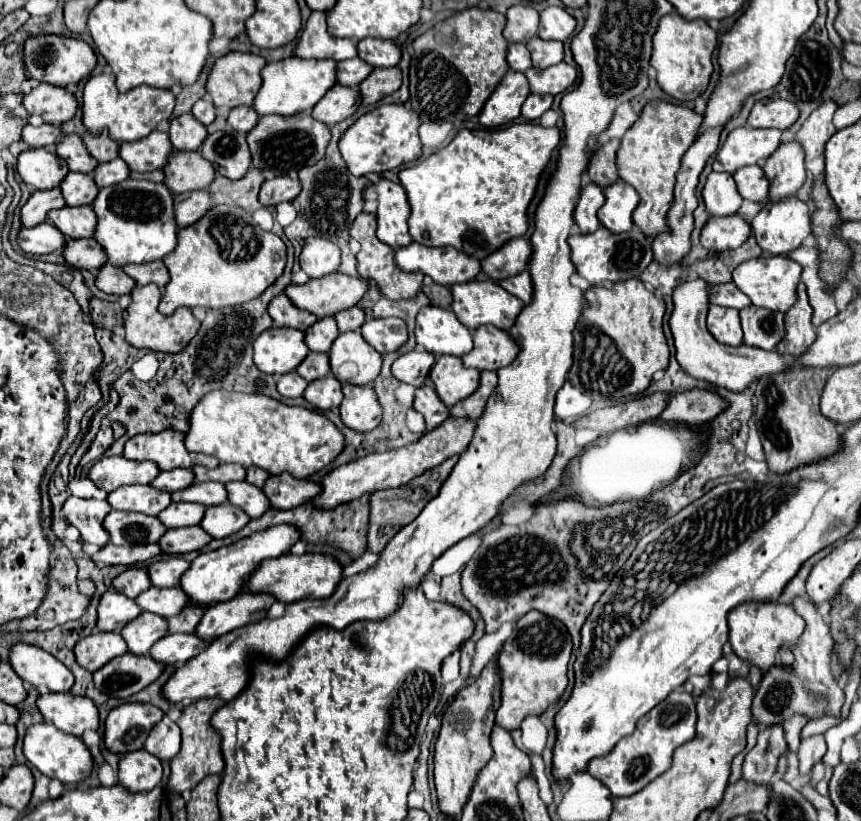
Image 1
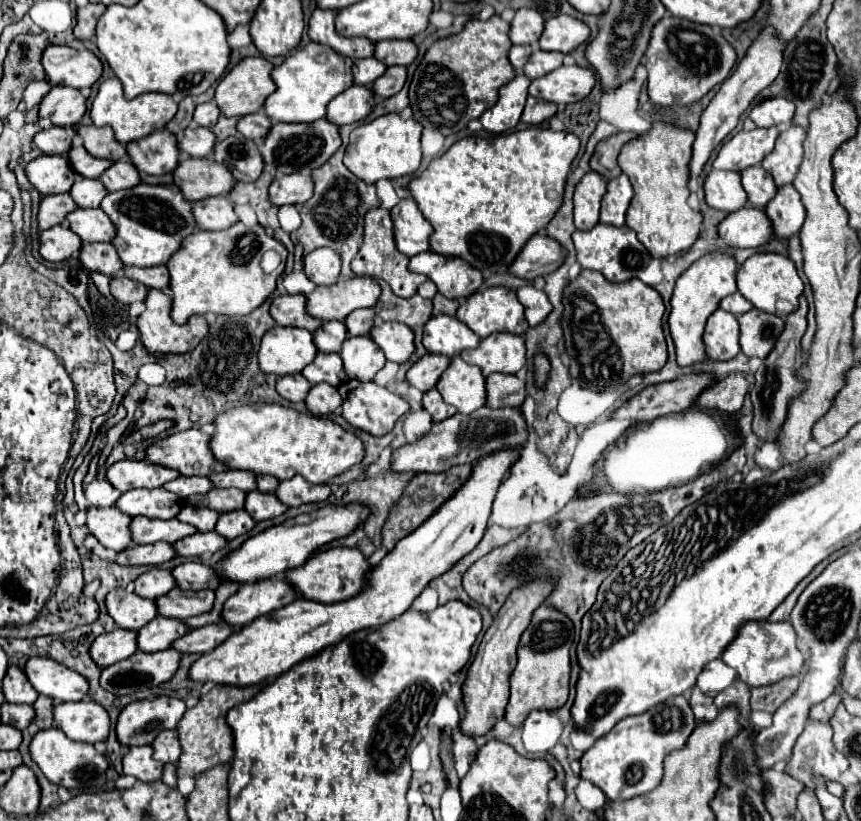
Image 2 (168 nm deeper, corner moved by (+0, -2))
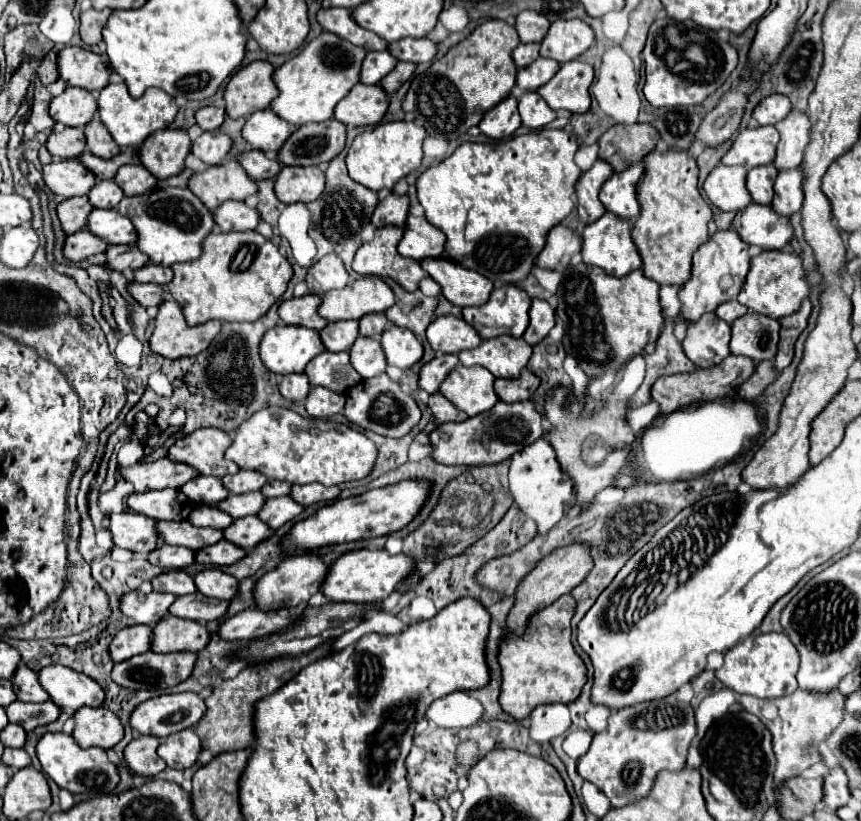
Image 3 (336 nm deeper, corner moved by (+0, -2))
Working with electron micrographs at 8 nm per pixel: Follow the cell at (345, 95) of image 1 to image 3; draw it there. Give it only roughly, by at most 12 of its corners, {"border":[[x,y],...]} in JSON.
{"border":[[360,84],[338,102],[346,126],[374,126],[388,108],[386,92]]}

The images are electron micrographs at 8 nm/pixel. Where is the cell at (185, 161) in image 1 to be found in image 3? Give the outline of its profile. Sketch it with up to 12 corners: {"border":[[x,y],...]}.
{"border":[[234,160],[192,174],[188,188],[214,210],[256,194]]}

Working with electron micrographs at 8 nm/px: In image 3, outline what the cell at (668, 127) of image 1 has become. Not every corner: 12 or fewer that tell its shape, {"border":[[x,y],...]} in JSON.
{"border":[[652,150],[632,240],[644,276],[682,286],[710,238],[696,160]]}

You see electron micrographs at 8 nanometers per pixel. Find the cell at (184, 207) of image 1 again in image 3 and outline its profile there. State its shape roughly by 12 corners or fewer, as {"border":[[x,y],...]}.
{"border":[[226,200],[214,210],[222,232],[254,230],[260,216],[244,202]]}

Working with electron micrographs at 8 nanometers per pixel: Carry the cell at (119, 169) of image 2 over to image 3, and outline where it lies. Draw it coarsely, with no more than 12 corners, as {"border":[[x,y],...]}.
{"border":[[122,166],[114,182],[126,196],[156,188],[156,178],[142,166]]}

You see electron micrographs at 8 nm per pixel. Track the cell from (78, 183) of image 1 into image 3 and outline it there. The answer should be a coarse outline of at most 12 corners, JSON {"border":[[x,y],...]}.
{"border":[[98,180],[86,196],[94,208],[116,208],[124,198],[114,180]]}

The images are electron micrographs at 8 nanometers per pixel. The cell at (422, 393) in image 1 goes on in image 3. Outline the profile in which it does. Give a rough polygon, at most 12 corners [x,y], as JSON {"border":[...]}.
{"border":[[440,392],[430,394],[428,408],[438,424],[466,418]]}

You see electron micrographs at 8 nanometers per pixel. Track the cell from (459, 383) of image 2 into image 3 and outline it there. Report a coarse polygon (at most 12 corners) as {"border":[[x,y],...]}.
{"border":[[456,366],[440,392],[466,416],[498,402],[494,376]]}

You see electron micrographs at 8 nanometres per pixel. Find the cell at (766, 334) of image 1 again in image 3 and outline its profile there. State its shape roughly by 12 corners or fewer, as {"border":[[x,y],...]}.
{"border":[[748,310],[732,324],[730,352],[776,354],[778,320]]}

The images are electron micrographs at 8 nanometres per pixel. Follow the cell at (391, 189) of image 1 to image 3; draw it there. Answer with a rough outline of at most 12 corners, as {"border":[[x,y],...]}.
{"border":[[424,218],[404,234],[398,252],[412,260],[442,254],[446,238]]}

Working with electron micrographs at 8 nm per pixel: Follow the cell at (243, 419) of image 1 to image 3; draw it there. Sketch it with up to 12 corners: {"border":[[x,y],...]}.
{"border":[[264,408],[226,458],[290,484],[368,476],[376,446],[346,424]]}

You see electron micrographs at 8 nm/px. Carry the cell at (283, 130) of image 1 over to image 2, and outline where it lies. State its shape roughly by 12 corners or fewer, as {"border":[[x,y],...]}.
{"border":[[274,124],[258,144],[278,174],[312,174],[340,148],[338,126]]}

